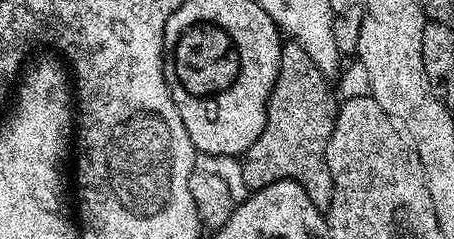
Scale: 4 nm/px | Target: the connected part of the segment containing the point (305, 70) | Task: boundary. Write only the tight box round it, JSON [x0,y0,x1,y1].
[242,43,339,210]

